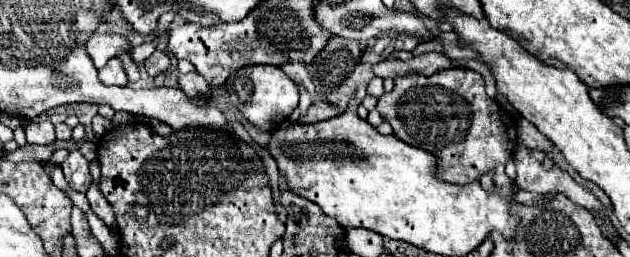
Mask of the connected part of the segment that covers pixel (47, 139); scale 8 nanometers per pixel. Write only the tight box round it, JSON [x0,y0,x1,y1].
[24,120,56,144]

